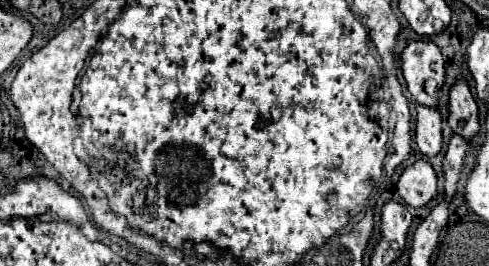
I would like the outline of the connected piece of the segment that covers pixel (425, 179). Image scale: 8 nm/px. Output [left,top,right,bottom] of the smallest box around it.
[397,160,437,206]

